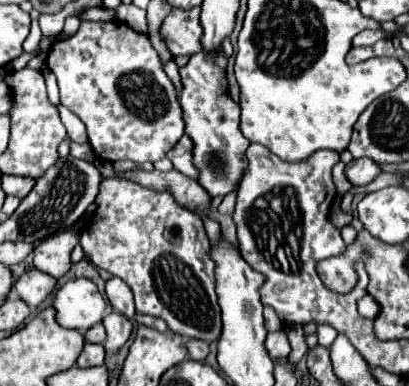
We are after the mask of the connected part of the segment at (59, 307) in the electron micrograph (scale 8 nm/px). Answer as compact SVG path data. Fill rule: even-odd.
M77 278L69 280L57 290L53 308L57 310L55 320L63 328L85 332L101 322L105 312L105 300L89 278Z

